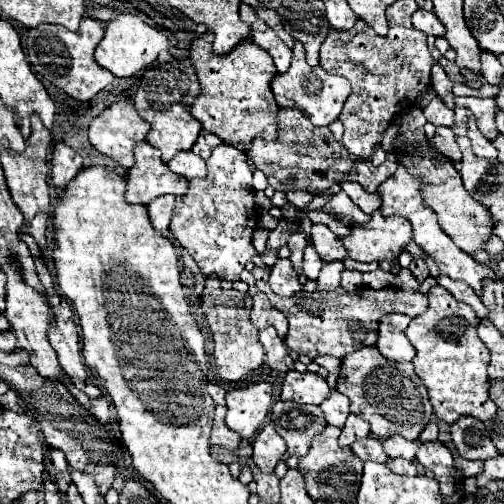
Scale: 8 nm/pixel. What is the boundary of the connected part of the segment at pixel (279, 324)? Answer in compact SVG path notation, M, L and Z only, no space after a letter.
M256 294L254 296L254 306L252 306L252 314L250 314L250 320L252 324L262 330L262 328L268 328L268 326L274 326L278 336L284 338L288 328L284 328L284 316L282 312L278 312L276 308L272 308L272 304L268 302L266 294Z

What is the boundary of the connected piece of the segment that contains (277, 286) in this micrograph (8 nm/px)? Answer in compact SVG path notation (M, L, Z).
M276 260L276 264L272 266L272 274L270 274L270 288L278 294L278 296L294 296L296 292L302 290L302 284L298 282L298 274L292 268L292 264L288 260Z

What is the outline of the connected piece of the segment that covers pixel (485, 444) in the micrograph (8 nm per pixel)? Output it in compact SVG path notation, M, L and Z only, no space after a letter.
M464 416L456 420L450 428L450 436L458 454L466 460L488 460L498 456L496 448L492 448L488 430L474 416Z

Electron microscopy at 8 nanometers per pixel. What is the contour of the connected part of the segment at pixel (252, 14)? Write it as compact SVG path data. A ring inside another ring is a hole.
M242 4L242 6L240 6L240 18L242 18L252 30L264 30L264 28L266 28L266 24L258 18L256 10L254 10L252 6L248 6L248 4Z

